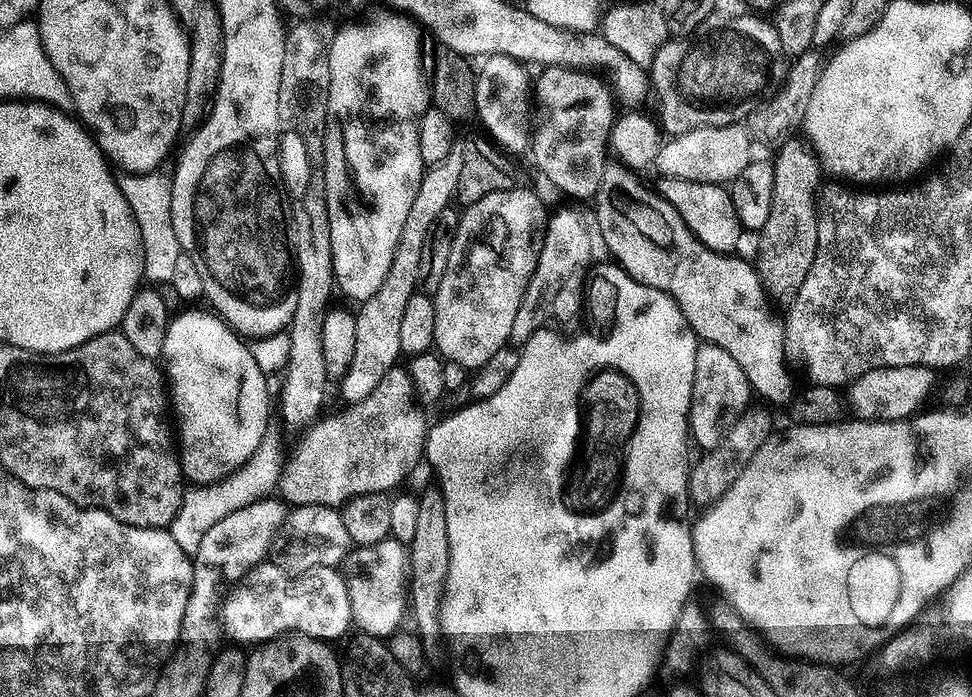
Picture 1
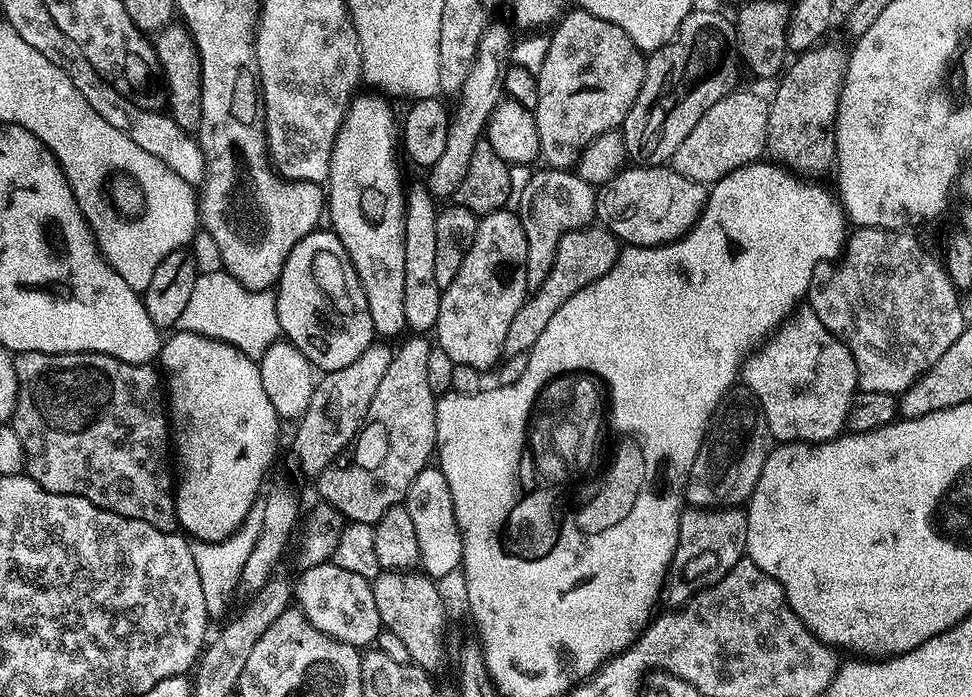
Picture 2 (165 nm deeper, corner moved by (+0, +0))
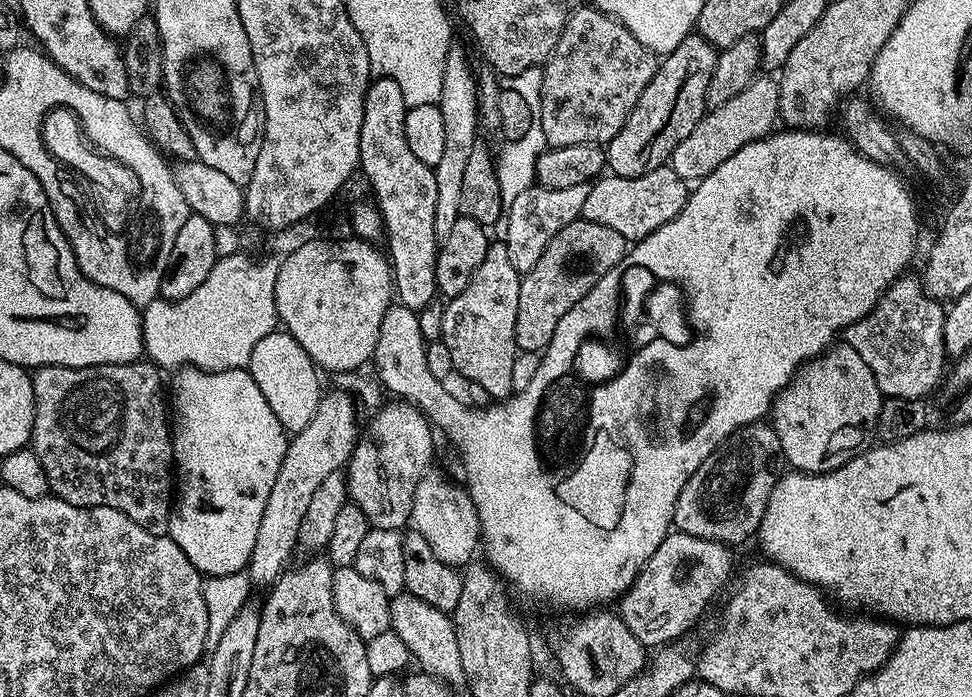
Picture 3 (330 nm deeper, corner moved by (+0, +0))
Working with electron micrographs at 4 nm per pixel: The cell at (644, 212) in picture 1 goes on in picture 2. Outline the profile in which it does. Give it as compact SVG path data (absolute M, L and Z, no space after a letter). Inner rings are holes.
M811 306L797 307L795 311L793 311L792 314L771 333L770 338L765 339L751 355L752 354L753 356L750 357L749 360L747 357L747 359L743 361L742 384L743 387L748 388L755 394L756 401L762 406L762 410L766 414L766 422L770 426L770 434L772 435L773 441L783 442L785 444L821 444L827 440L835 440L837 436L845 431L848 423L848 410L858 391L856 382L856 363L854 362L854 358L850 354L848 347L834 334L830 334L830 330L826 330L826 326L822 326L818 314L814 314L814 310Z

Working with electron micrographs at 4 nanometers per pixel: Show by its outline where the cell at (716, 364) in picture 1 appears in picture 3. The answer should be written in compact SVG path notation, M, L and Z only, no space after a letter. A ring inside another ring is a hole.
M757 422L739 428L733 436L727 436L717 446L714 454L710 454L710 458L706 458L706 462L694 470L686 486L682 486L682 494L678 494L672 515L675 531L694 534L694 538L710 538L729 546L737 546L751 536L753 539L759 533L762 514L766 514L766 502L770 502L770 494L785 471L782 442L778 442L778 434L772 429L771 423Z

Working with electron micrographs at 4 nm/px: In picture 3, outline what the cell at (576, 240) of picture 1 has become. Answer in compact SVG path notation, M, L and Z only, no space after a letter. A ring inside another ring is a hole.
M592 184L570 186L566 190L533 186L515 199L514 206L506 212L504 236L502 236L506 254L510 254L510 262L514 262L514 270L518 270L521 274L534 270L538 258L542 258L542 250L550 246L550 238L554 238L554 234L558 234L562 226L570 226L570 222L581 219L580 211L586 202L586 194L590 194L591 189Z

